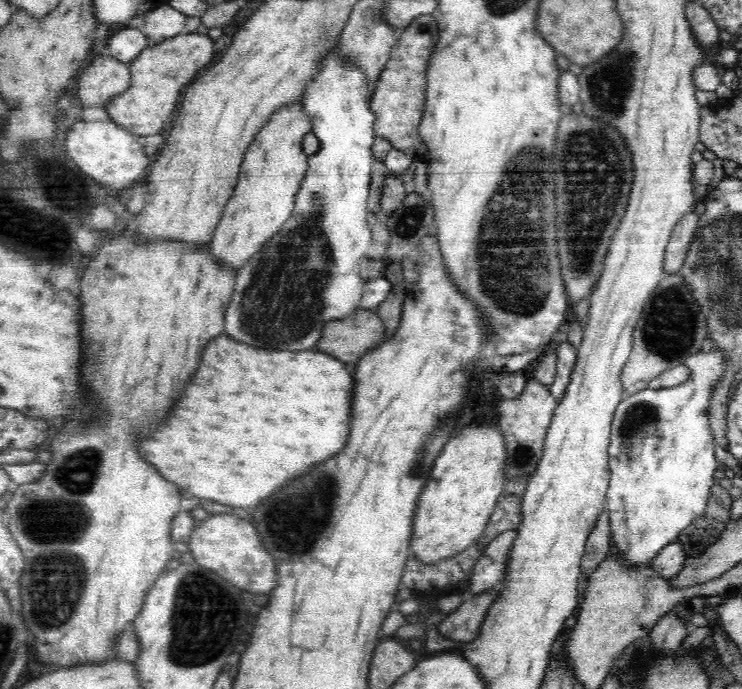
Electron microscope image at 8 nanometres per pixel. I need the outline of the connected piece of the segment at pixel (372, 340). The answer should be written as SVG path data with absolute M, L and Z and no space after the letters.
M359 307L352 315L324 326L318 350L346 364L359 362L371 349L383 343L385 332L381 318L374 310Z

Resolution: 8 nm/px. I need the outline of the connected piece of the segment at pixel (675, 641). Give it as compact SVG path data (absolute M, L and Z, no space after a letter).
M675 608L656 620L649 637L655 642L656 650L676 650L682 644L691 627L677 616Z

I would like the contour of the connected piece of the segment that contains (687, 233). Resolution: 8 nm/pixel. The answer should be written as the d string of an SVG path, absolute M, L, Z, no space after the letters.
M695 211L685 214L672 229L666 254L664 254L665 274L676 274L685 262L692 238L696 234L698 215Z

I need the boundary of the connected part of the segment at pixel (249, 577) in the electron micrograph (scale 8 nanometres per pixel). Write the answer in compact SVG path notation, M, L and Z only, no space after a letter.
M222 513L222 516L216 514L212 518L196 521L192 534L188 536L188 547L194 562L213 570L238 588L248 592L272 592L276 586L276 563L262 545L260 533L248 520Z

